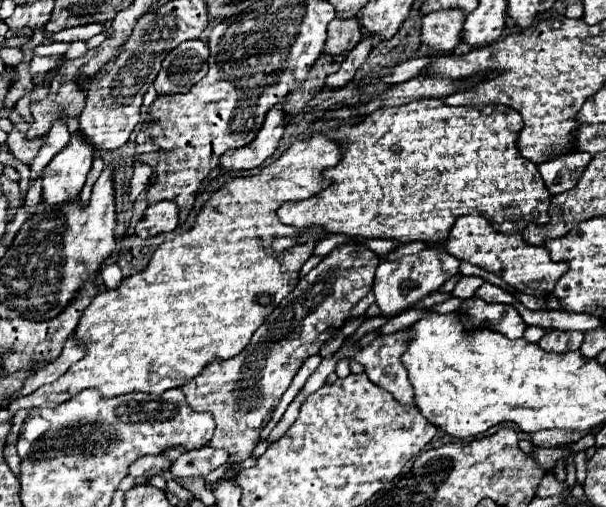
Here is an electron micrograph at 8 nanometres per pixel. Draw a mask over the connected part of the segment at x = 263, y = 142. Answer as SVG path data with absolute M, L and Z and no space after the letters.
M273 107L267 113L263 129L259 131L257 139L245 147L229 149L225 155L221 155L219 165L225 171L249 171L259 167L277 149L279 139L283 135L283 121L285 121L283 111L279 107Z

